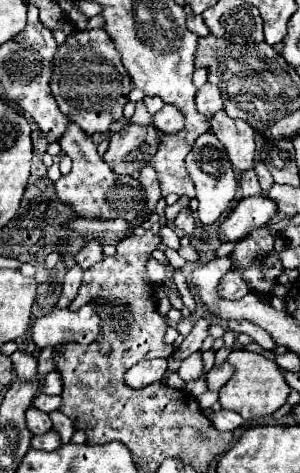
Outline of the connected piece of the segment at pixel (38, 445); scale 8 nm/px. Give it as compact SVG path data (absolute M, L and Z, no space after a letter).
M51 431L51 433L45 433L43 437L33 437L31 439L31 447L33 449L41 449L41 451L55 451L55 449L61 447L59 433Z

